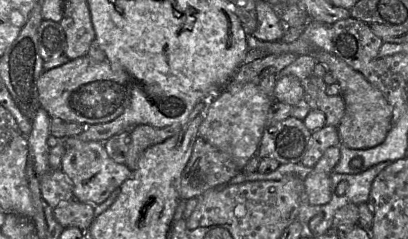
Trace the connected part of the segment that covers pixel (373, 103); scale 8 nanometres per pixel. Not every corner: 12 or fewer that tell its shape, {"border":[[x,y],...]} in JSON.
{"border":[[333,53],[313,57],[345,102],[337,127],[350,149],[381,144],[392,127],[382,92]]}

